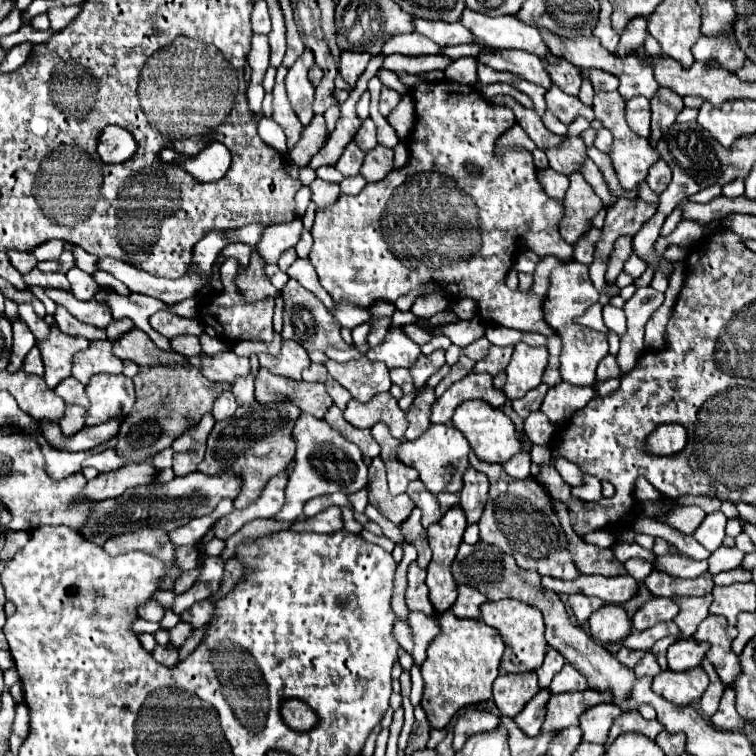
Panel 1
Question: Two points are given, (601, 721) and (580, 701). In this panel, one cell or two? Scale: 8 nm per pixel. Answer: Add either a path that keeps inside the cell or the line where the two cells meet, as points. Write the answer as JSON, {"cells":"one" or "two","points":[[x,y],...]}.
{"cells":"two","points":[[580,726],[580,717],[588,709],[592,709],[592,707],[604,703],[614,703]]}

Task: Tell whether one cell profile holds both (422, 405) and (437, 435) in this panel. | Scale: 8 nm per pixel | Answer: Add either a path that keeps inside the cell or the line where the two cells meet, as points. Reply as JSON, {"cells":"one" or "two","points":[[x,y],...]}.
{"cells":"two","points":[[404,439],[416,440],[432,423]]}

